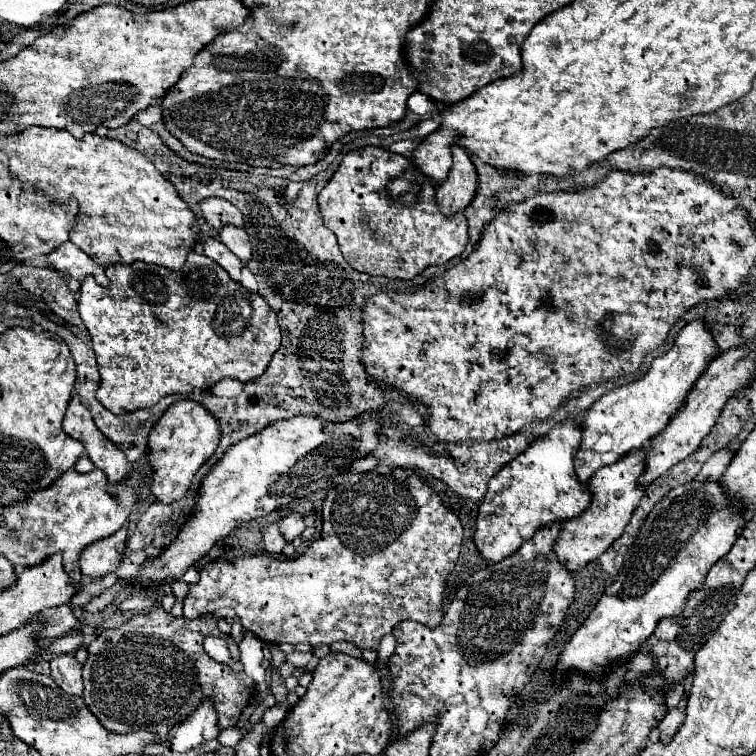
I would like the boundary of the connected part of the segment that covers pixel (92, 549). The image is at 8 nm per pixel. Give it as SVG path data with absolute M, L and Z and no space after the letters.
M118 530L116 534L86 546L80 554L82 574L96 580L110 572L116 572L122 562L124 546L126 546L126 530Z

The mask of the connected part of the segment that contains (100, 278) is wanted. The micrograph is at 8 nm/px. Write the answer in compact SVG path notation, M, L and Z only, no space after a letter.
M64 242L54 252L50 252L46 256L46 264L62 276L76 278L78 282L84 282L86 276L94 276L94 280L100 286L106 288L110 284L110 280L104 274L104 268L94 264L94 260L90 260L90 256L86 256L86 252L82 252L72 242Z

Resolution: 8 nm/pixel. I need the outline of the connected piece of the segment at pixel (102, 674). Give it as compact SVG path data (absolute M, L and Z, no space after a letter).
M154 608L146 614L138 614L124 622L116 630L104 630L90 646L88 646L88 660L84 664L84 702L90 708L90 712L98 718L98 722L114 732L114 734L130 734L138 730L148 730L156 736L158 742L164 742L168 738L168 732L172 726L184 722L202 700L212 700L216 712L218 712L218 726L228 728L234 726L242 714L242 710L252 702L256 688L254 680L244 672L232 672L230 666L220 664L212 660L202 646L202 640L206 636L220 636L228 642L230 656L236 660L240 658L240 650L236 642L222 634L216 626L214 616L200 616L196 620L188 618L174 618L172 614L164 612L162 608Z

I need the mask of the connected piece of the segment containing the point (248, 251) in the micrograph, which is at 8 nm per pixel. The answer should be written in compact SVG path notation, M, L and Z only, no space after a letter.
M230 226L222 228L220 242L226 244L242 262L248 262L252 258L252 246L244 228L230 228Z

